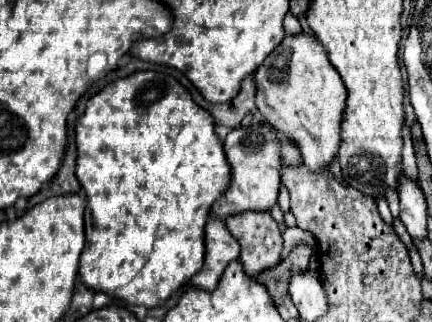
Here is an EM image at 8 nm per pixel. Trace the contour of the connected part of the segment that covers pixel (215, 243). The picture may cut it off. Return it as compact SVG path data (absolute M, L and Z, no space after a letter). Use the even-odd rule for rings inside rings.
M209 220L205 224L205 262L191 278L191 284L203 290L213 290L219 284L221 272L231 260L239 258L239 244L225 228L223 220Z

